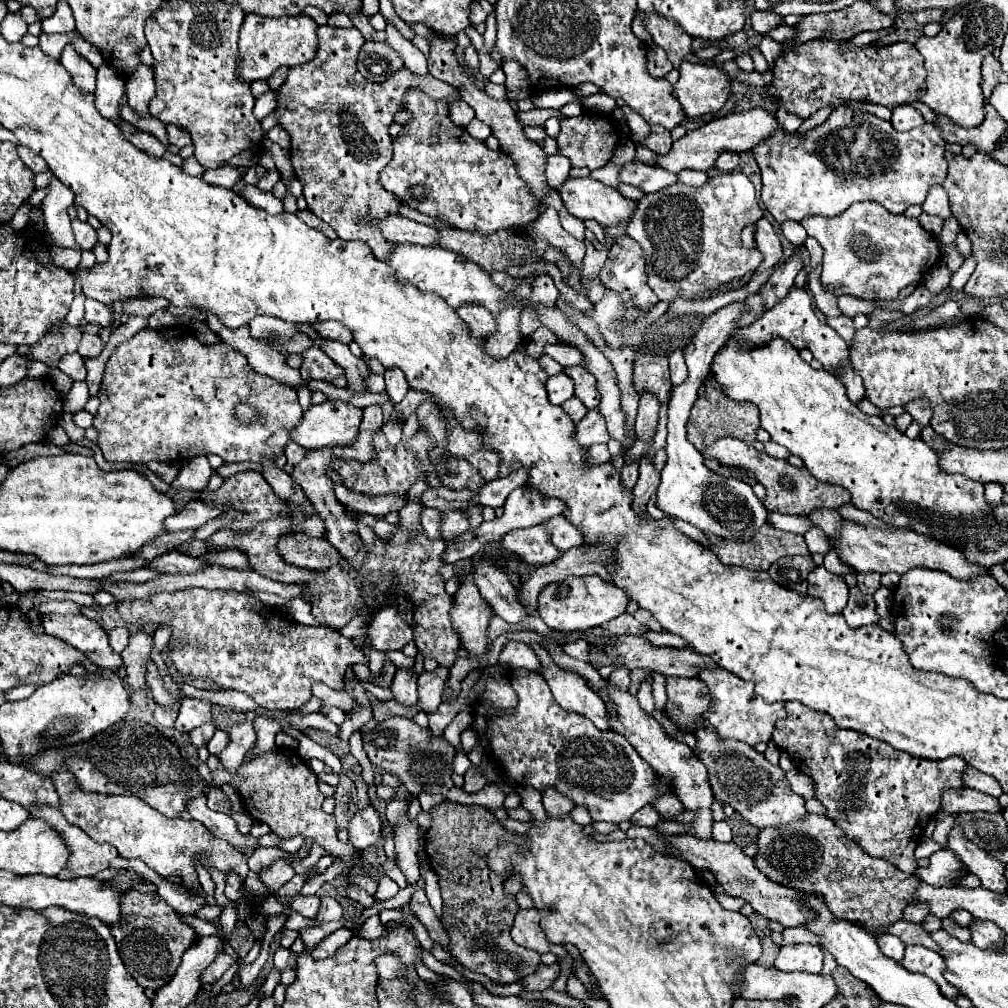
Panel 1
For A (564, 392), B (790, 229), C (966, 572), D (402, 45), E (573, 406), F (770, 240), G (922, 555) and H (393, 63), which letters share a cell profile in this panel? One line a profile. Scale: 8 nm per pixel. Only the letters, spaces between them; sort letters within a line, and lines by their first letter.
A
B
C G
D
E
F
H

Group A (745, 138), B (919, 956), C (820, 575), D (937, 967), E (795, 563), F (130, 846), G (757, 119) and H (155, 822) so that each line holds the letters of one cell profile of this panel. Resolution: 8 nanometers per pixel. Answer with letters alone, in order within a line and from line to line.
A G
B D
C
E
F H

